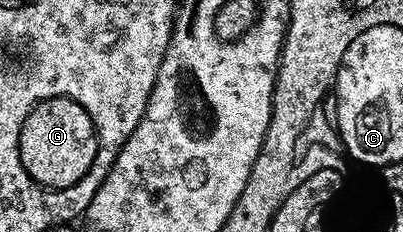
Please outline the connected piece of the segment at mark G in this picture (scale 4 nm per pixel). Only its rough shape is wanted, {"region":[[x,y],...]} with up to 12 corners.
{"region":[[71,98],[36,103],[19,133],[24,173],[63,190],[99,154]]}

